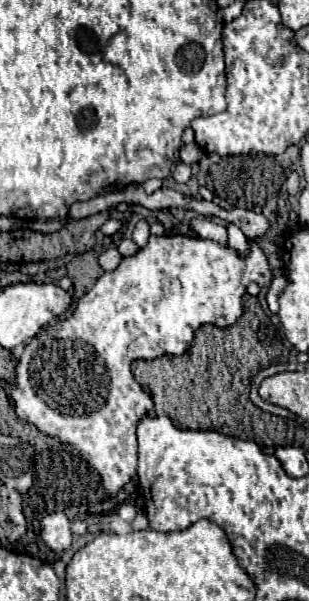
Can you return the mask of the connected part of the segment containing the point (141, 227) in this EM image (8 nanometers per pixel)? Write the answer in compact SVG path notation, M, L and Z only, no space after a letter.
M139 221L135 225L135 231L133 231L133 241L139 245L139 249L143 249L147 245L147 239L149 239L149 223Z

